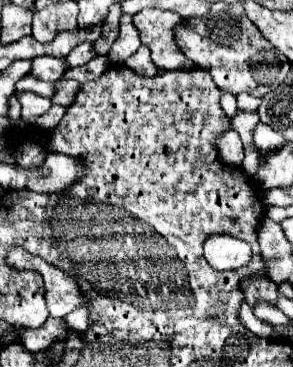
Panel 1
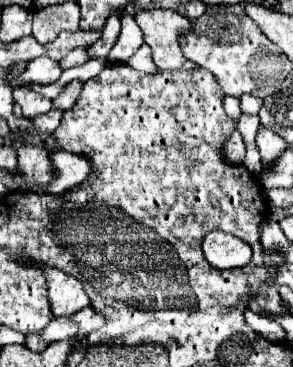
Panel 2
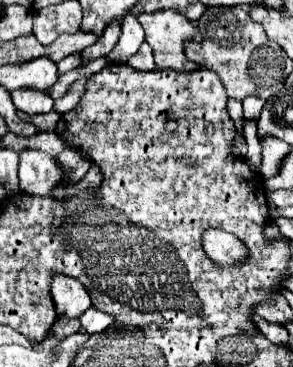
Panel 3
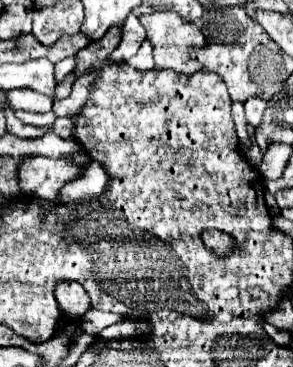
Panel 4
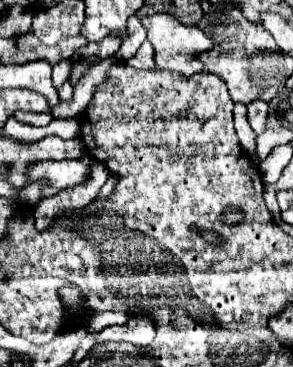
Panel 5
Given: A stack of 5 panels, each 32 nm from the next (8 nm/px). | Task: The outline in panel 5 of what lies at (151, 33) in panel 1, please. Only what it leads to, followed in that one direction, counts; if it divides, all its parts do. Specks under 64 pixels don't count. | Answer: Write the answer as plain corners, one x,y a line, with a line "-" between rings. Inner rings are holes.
152,14
152,16
142,16
140,20
148,32
148,40
154,46
156,68
176,70
184,76
202,72
202,64
196,60
196,52
204,52
204,48
212,48
212,40
198,26
186,26
178,22
172,14

